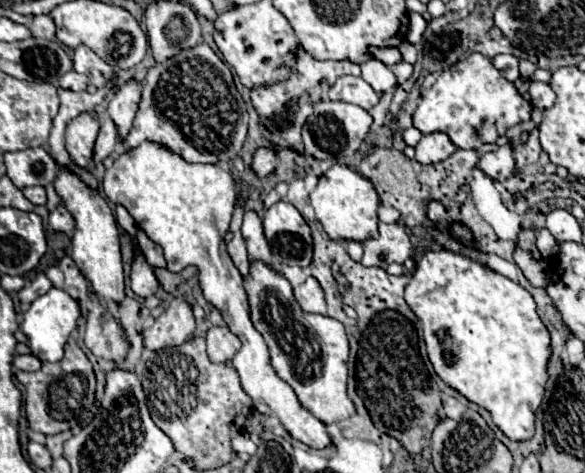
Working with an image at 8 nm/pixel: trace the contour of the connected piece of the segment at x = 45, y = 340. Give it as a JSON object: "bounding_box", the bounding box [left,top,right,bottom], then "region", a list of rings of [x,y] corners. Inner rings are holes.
{"bounding_box":[20,288,80,362],"region":[[[52,288],[50,292],[46,292],[44,296],[36,298],[30,304],[30,308],[24,312],[24,322],[20,324],[20,328],[26,334],[28,346],[36,358],[46,362],[58,362],[64,356],[64,344],[68,342],[72,330],[76,330],[78,326],[78,318],[80,318],[78,302],[70,298],[64,290]]]}

